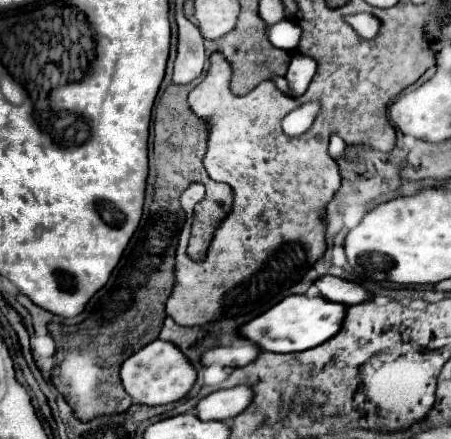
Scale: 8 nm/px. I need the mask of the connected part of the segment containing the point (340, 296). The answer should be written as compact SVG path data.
M322 276L316 280L316 286L324 298L340 304L360 304L372 298L372 292L364 286L336 276Z

